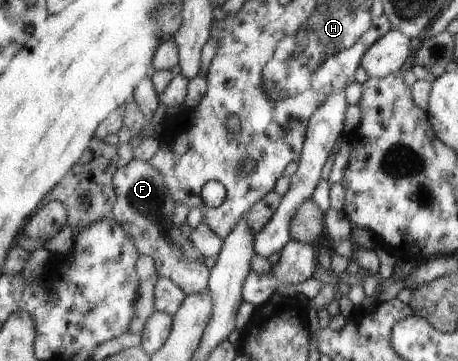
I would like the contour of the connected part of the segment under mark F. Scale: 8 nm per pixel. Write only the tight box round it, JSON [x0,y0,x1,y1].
[114,159,211,294]

